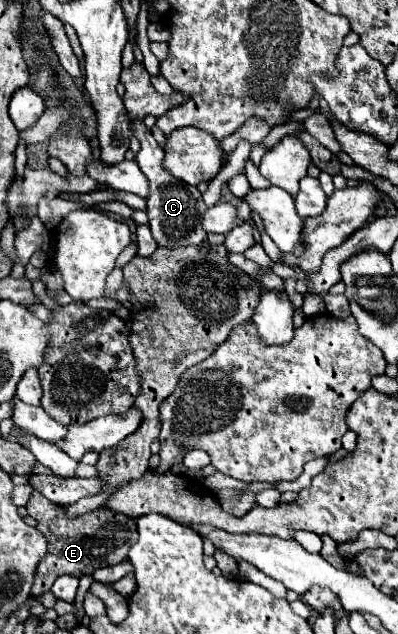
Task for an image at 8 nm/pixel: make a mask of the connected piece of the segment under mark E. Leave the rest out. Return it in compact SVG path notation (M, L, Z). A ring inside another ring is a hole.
M33 490L31 498L29 498L27 514L37 520L37 530L47 538L47 554L35 570L35 580L33 580L33 588L31 588L33 596L41 596L41 594L49 592L53 582L57 580L57 576L69 574L69 576L81 578L85 574L93 574L99 568L115 566L115 564L127 560L129 548L139 538L135 518L123 516L123 514L107 510L107 508L97 508L85 516L69 518L61 506L53 504L37 490Z

